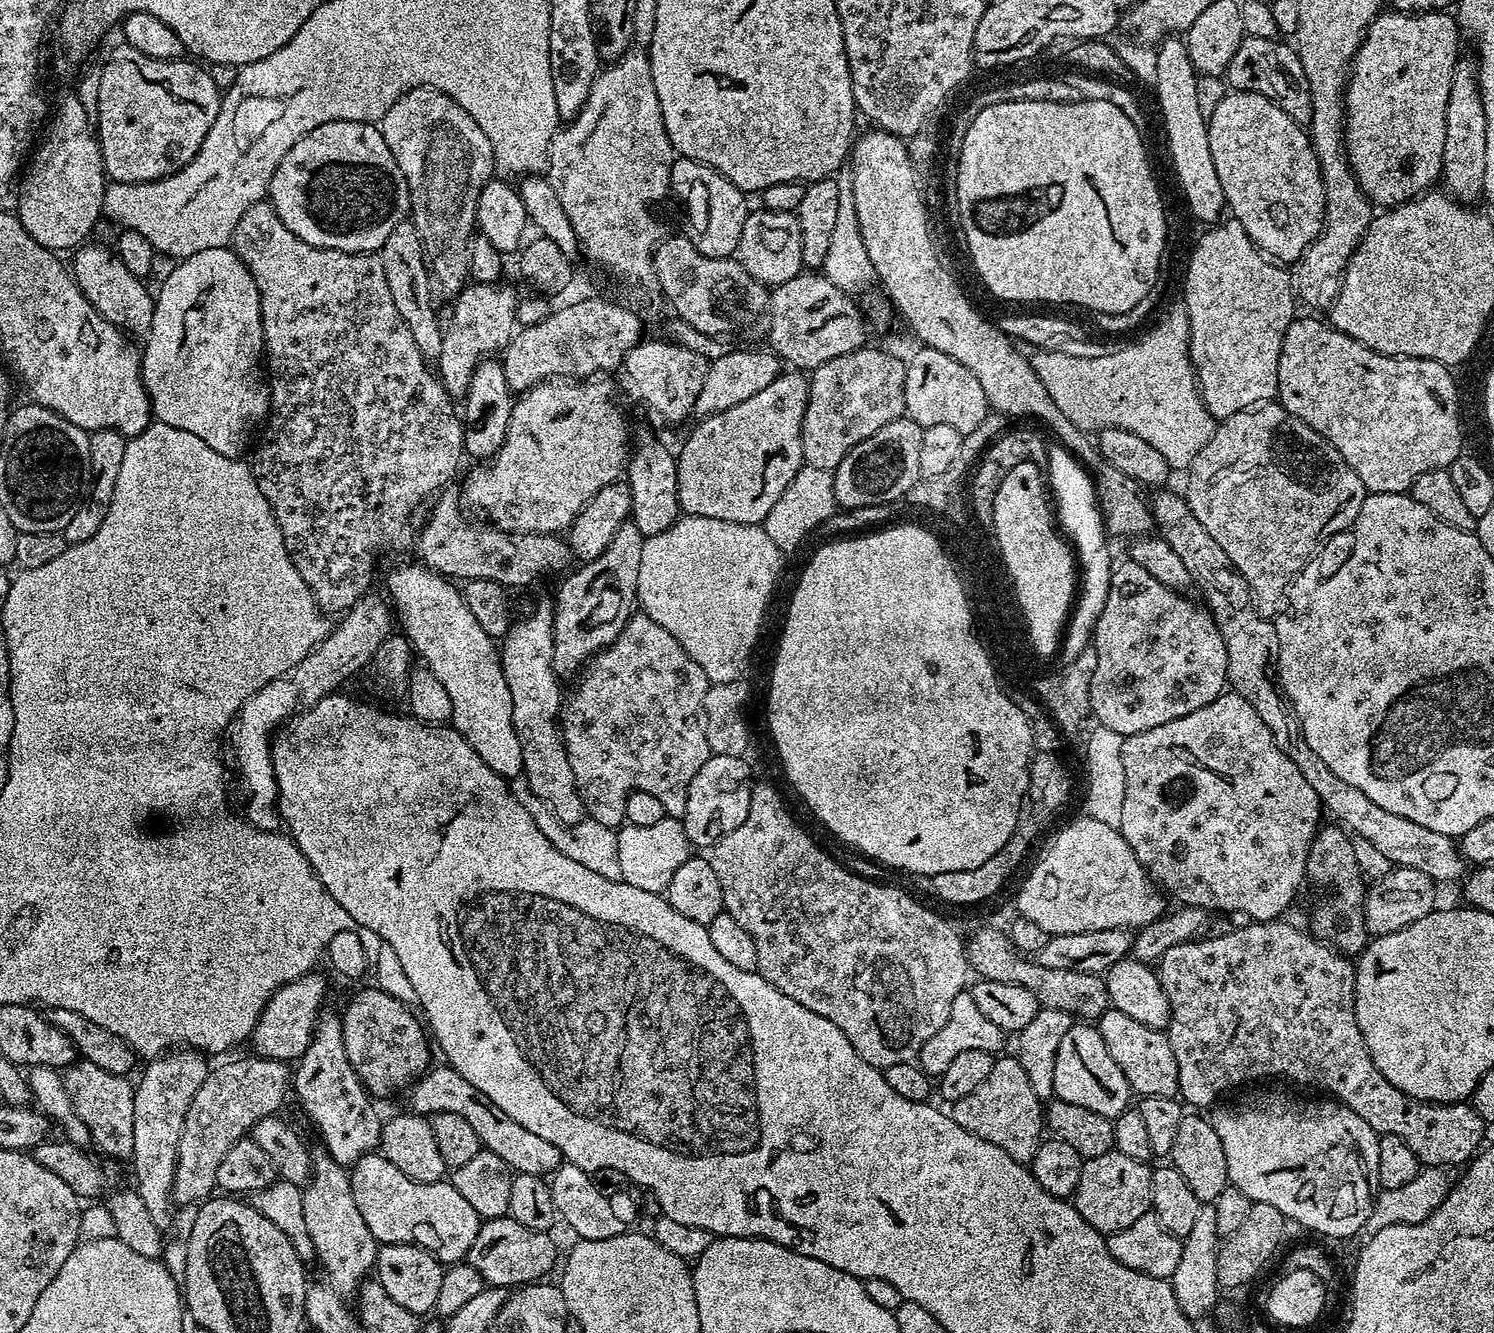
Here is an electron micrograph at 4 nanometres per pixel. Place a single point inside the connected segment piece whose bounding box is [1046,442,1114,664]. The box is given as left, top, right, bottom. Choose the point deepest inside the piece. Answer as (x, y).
(1072, 489)

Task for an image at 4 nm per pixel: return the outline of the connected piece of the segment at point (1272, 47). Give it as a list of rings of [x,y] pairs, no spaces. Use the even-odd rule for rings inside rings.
[[[1245,36],[1234,58],[1230,58],[1226,84],[1229,89],[1238,92],[1262,94],[1262,98],[1274,102],[1274,106],[1278,106],[1286,115],[1294,118],[1294,122],[1302,126],[1312,123],[1312,91],[1306,78],[1306,70],[1302,70],[1299,52],[1283,39],[1271,36]]]

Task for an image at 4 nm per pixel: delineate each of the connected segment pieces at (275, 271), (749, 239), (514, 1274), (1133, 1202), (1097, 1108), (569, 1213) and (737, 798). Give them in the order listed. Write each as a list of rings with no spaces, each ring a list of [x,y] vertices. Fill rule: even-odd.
[[[267,199],[254,202],[254,206],[250,206],[250,210],[246,210],[246,214],[242,214],[242,218],[238,218],[238,226],[232,231],[230,247],[235,252],[236,257],[240,259],[250,270],[250,274],[254,278],[254,282],[260,291],[260,309],[262,310],[262,322],[264,323],[264,355],[266,357],[266,372],[270,380],[270,415],[267,417],[266,423],[263,425],[264,437],[260,440],[260,445],[256,448],[256,453],[250,459],[250,467],[254,478],[258,482],[258,490],[262,490],[262,494],[270,502],[274,518],[278,522],[278,526],[282,530],[282,538],[286,542],[286,550],[292,556],[294,566],[298,570],[298,574],[302,574],[302,582],[306,582],[306,586],[312,590],[312,596],[316,600],[320,611],[325,614],[343,614],[349,608],[353,608],[363,596],[369,595],[372,584],[372,555],[375,554],[376,548],[388,548],[391,544],[404,544],[413,539],[414,528],[412,532],[412,515],[416,512],[416,507],[423,500],[431,501],[441,490],[447,489],[448,484],[452,480],[452,475],[456,472],[456,467],[460,464],[460,459],[465,459],[464,451],[464,425],[461,417],[452,409],[454,404],[453,397],[449,396],[447,390],[441,384],[439,377],[435,371],[430,369],[429,361],[418,350],[418,346],[414,346],[414,338],[410,335],[410,330],[406,326],[406,322],[402,322],[402,314],[398,314],[398,306],[394,306],[394,297],[390,295],[390,286],[386,286],[386,270],[382,270],[382,262],[379,255],[369,254],[367,252],[343,252],[342,250],[334,250],[333,248],[319,248],[318,246],[310,246],[306,242],[302,242],[302,238],[298,238],[298,234],[290,234],[290,230],[286,230],[286,226],[278,218],[278,214],[274,210],[274,206]]]
[[[766,207],[759,211],[749,211],[734,253],[735,259],[759,284],[775,286],[790,282],[790,278],[802,272],[802,234],[798,218],[794,212],[775,212]]]
[[[499,1216],[493,1220],[485,1220],[478,1230],[478,1238],[474,1238],[474,1246],[470,1246],[466,1260],[482,1274],[485,1285],[493,1288],[515,1290],[525,1284],[534,1284],[545,1279],[544,1276],[556,1264],[556,1244],[548,1232],[530,1230],[530,1226],[522,1226],[522,1222],[514,1222],[512,1216]]]
[[[1115,1150],[1106,1154],[1098,1154],[1098,1158],[1084,1161],[1082,1178],[1078,1178],[1074,1203],[1078,1214],[1094,1226],[1094,1230],[1111,1234],[1118,1230],[1126,1230],[1126,1226],[1134,1226],[1134,1221],[1142,1218],[1152,1207],[1152,1168],[1145,1161],[1126,1158],[1126,1154]]]
[[[1076,1022],[1058,1045],[1058,1058],[1054,1058],[1054,1096],[1062,1102],[1074,1102],[1074,1106],[1086,1106],[1094,1114],[1115,1118],[1130,1106],[1128,1099],[1134,1093],[1122,1074],[1122,1066],[1114,1062],[1106,1042],[1102,1042],[1099,1027],[1088,1022]]]
[[[564,1162],[552,1173],[550,1187],[557,1217],[565,1220],[582,1240],[614,1238],[618,1234],[635,1229],[636,1219],[641,1219],[642,1212],[638,1200],[628,1192],[603,1192],[595,1184],[593,1177],[578,1166]]]
[[[709,755],[702,770],[694,774],[694,782],[690,782],[690,794],[686,794],[686,814],[682,818],[686,838],[692,846],[704,848],[700,850],[711,849],[713,844],[730,834],[730,830],[738,830],[738,826],[746,822],[754,783],[752,768],[747,762],[743,756]]]

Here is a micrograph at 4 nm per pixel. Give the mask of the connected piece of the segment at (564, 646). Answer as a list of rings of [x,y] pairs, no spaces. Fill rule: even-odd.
[[[631,522],[623,524],[614,534],[610,546],[598,554],[598,558],[585,560],[579,565],[580,569],[569,571],[559,581],[560,589],[556,592],[552,609],[552,629],[554,630],[554,670],[561,678],[575,677],[584,665],[604,649],[609,648],[626,626],[626,622],[637,611],[638,601],[638,566],[642,562],[642,546],[646,537]]]

